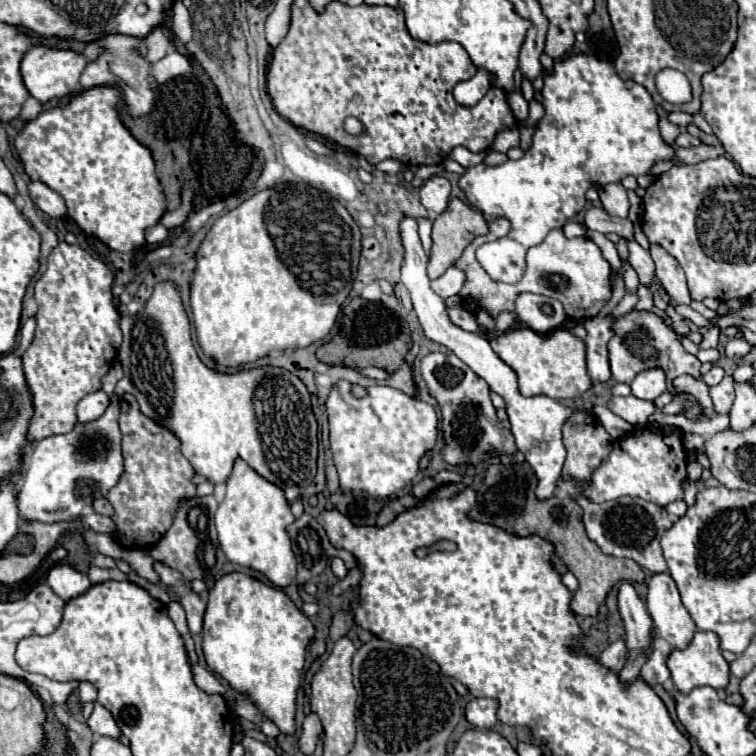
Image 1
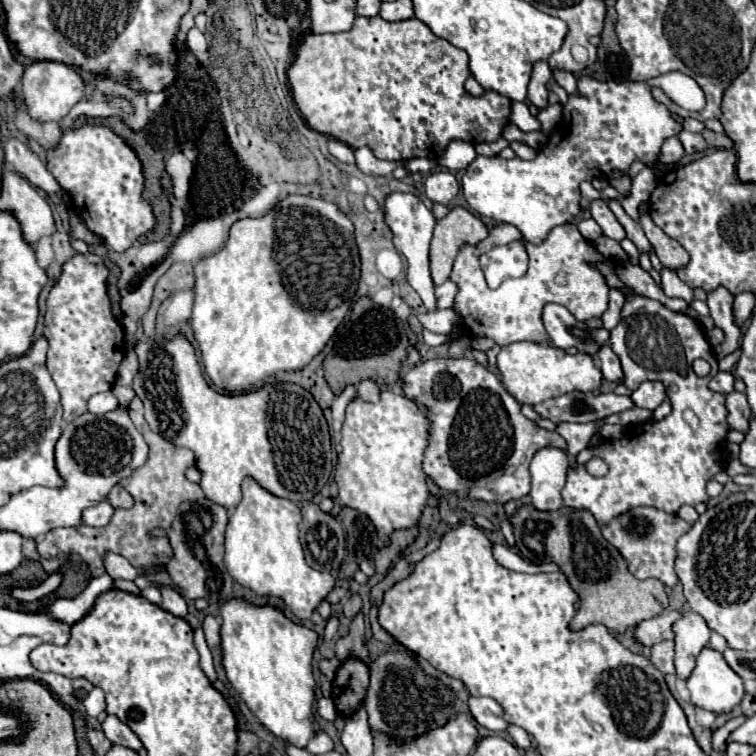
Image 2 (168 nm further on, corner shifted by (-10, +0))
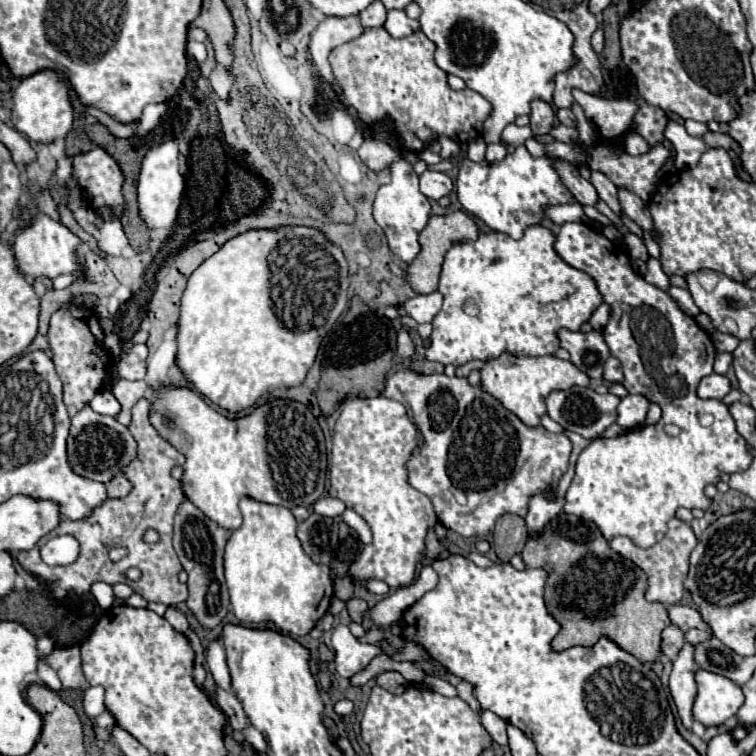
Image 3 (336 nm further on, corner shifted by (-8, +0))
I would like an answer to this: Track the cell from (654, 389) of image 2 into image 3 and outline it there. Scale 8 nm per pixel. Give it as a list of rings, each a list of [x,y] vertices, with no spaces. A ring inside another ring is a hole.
[[[626,395],[618,405],[616,423],[624,431],[642,427],[644,419],[646,419],[646,413],[648,413],[648,405],[650,405],[650,401],[644,395]]]

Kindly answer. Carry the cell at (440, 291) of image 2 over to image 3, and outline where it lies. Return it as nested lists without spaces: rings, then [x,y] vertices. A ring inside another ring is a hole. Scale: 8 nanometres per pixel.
[[[438,291],[428,293],[428,295],[416,295],[404,303],[406,313],[416,321],[416,323],[432,323],[434,315],[442,307],[442,295]]]

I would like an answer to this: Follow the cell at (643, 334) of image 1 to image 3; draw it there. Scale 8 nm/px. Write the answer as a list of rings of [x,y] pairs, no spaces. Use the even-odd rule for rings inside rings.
[[[582,221],[564,223],[564,225],[560,227],[560,233],[556,235],[554,249],[556,249],[556,253],[558,253],[568,265],[572,265],[574,269],[580,269],[580,271],[588,273],[588,275],[596,281],[596,287],[598,287],[598,291],[600,291],[604,303],[608,303],[608,307],[610,307],[610,321],[606,323],[602,335],[604,335],[604,341],[608,343],[610,355],[616,357],[616,359],[620,359],[620,363],[622,363],[622,367],[624,367],[624,383],[622,383],[622,385],[626,387],[626,391],[628,391],[628,393],[644,395],[648,401],[658,403],[658,405],[662,407],[662,413],[664,413],[664,417],[654,425],[643,425],[642,427],[631,429],[630,431],[624,431],[618,435],[618,437],[614,437],[614,439],[606,439],[606,437],[594,439],[594,441],[580,453],[580,457],[578,457],[576,475],[574,475],[574,479],[572,479],[572,485],[568,487],[566,503],[564,503],[562,509],[564,509],[564,513],[576,515],[576,517],[580,517],[580,519],[594,521],[596,527],[598,527],[598,529],[602,531],[602,535],[606,537],[606,541],[610,541],[610,539],[616,537],[616,535],[626,535],[626,537],[630,537],[638,547],[652,547],[654,543],[658,543],[658,541],[662,539],[662,535],[666,535],[668,521],[674,517],[674,513],[676,513],[678,507],[686,507],[686,509],[698,507],[698,509],[706,511],[706,507],[710,507],[710,499],[704,495],[704,487],[706,487],[708,483],[714,483],[714,485],[716,485],[716,483],[720,481],[720,479],[718,479],[720,473],[732,475],[732,473],[738,473],[738,471],[748,469],[750,463],[752,463],[752,455],[748,453],[746,441],[742,439],[742,435],[738,435],[736,425],[734,425],[734,419],[732,419],[728,407],[726,407],[722,401],[716,401],[716,399],[704,401],[704,399],[700,399],[700,397],[696,395],[696,385],[700,383],[702,377],[706,377],[706,375],[712,373],[712,363],[714,363],[714,357],[716,357],[716,349],[714,349],[714,345],[712,345],[710,335],[708,335],[706,331],[702,331],[702,329],[696,325],[696,319],[688,317],[688,315],[678,307],[678,303],[668,295],[668,291],[662,291],[662,289],[658,289],[656,285],[646,283],[646,281],[642,279],[642,275],[638,275],[638,273],[632,269],[632,265],[630,265],[630,255],[628,255],[628,251],[626,251],[624,245],[606,239],[600,231],[596,231],[596,229],[590,227],[588,223],[582,223]]]

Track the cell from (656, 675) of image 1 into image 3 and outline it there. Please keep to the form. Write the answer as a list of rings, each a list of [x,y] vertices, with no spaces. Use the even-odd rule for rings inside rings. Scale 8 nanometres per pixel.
[[[670,623],[662,631],[662,655],[666,655],[668,659],[674,659],[682,649],[682,645],[684,645],[684,633]]]

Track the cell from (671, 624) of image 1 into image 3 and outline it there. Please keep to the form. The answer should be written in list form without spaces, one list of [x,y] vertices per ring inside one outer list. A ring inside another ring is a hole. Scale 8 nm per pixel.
[[[686,643],[678,653],[672,673],[670,673],[670,695],[676,703],[678,717],[686,729],[692,727],[692,703],[696,697],[696,663],[694,663],[694,647]]]

